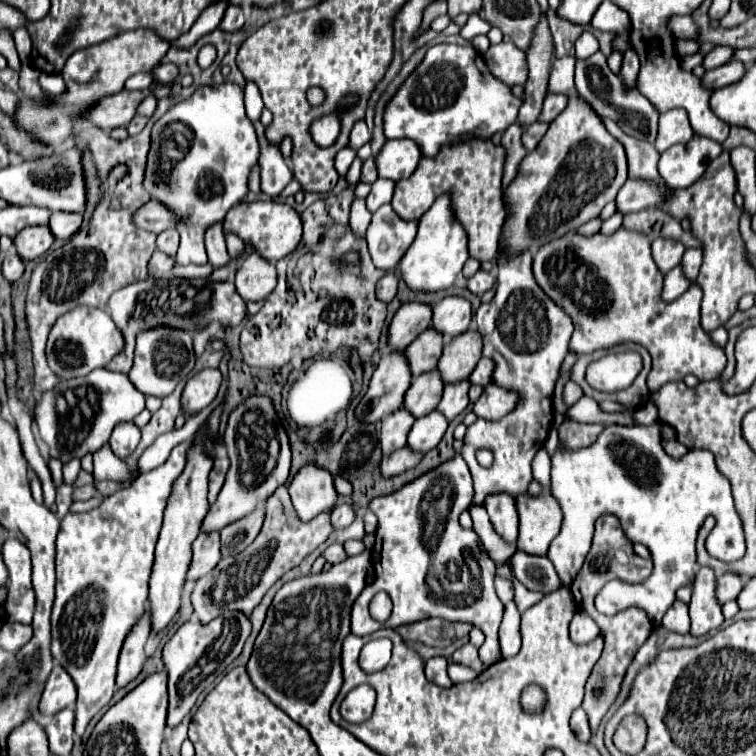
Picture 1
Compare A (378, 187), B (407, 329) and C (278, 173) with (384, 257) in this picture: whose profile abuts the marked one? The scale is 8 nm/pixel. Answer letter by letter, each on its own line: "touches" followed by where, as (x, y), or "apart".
A: touches (380, 207)
B: apart
C: apart

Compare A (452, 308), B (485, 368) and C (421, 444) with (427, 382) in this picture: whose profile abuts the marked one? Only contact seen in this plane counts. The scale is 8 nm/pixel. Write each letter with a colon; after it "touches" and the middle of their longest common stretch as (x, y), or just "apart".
A: apart
B: apart
C: touches (425, 415)

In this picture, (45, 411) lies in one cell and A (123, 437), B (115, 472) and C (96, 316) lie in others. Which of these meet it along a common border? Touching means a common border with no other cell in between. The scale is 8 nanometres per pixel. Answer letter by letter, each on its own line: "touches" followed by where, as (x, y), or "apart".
A: touches (115, 426)
B: touches (100, 447)
C: touches (84, 375)

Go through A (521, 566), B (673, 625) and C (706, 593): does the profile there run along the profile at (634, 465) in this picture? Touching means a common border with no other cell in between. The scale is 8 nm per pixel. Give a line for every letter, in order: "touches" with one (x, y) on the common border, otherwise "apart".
A: touches (554, 568)
B: touches (666, 611)
C: touches (694, 577)

